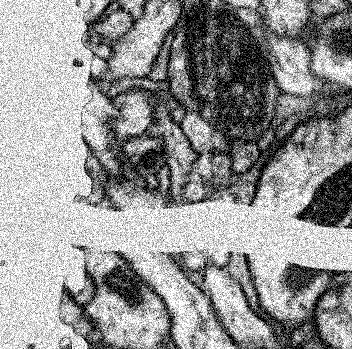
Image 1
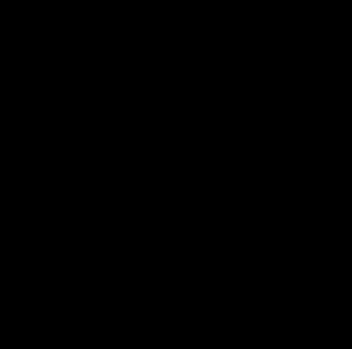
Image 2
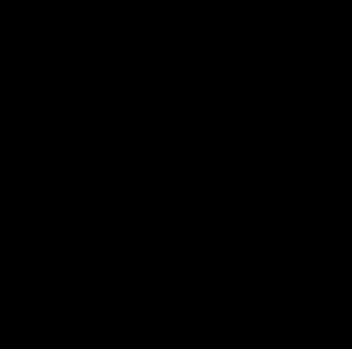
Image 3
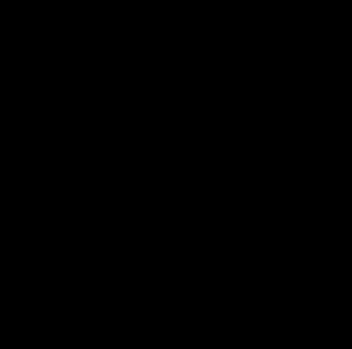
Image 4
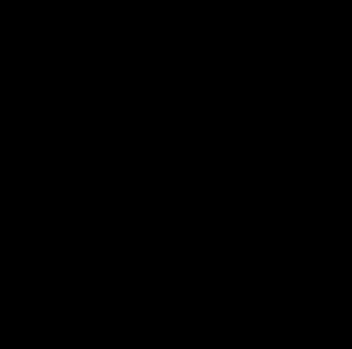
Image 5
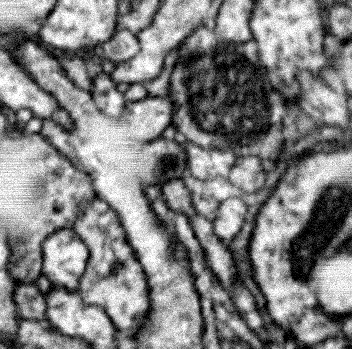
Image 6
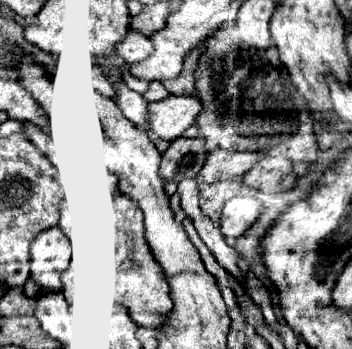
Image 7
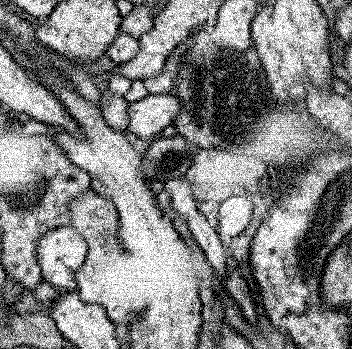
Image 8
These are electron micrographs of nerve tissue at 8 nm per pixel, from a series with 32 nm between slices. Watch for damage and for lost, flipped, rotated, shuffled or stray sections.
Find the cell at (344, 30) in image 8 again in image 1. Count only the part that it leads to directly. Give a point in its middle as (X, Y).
(330, 1)

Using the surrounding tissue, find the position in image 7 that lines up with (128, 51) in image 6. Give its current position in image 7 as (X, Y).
(141, 51)

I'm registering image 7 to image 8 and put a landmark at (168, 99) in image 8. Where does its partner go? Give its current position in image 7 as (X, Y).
(191, 99)

